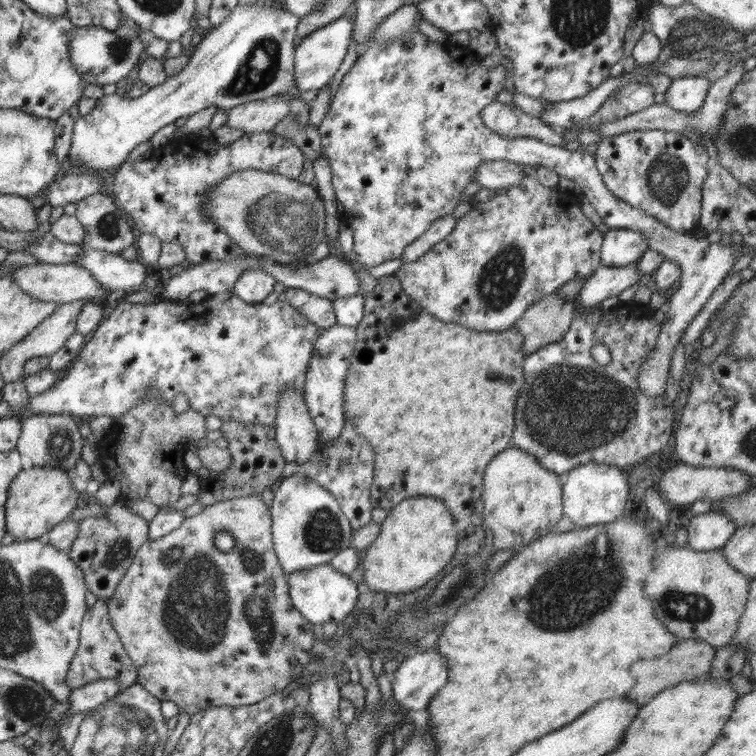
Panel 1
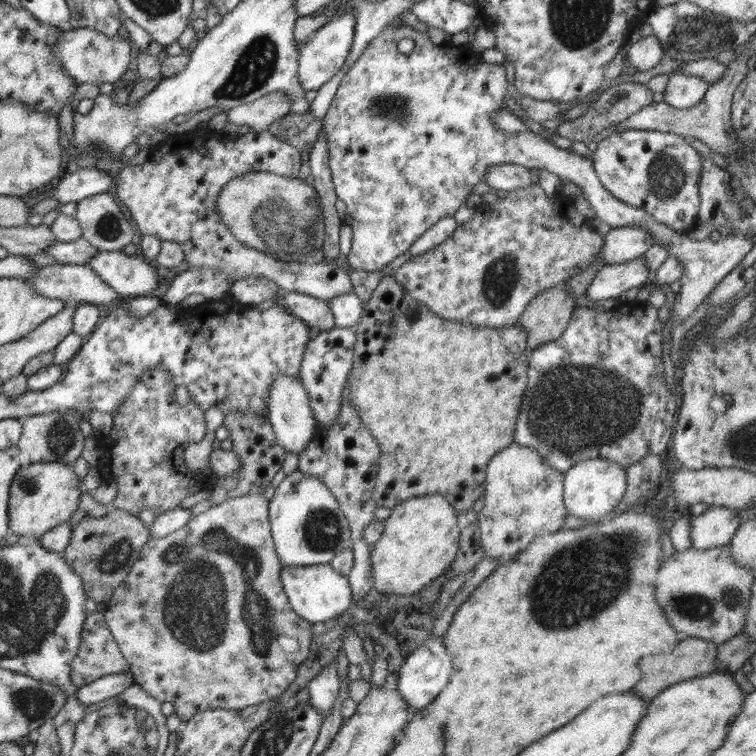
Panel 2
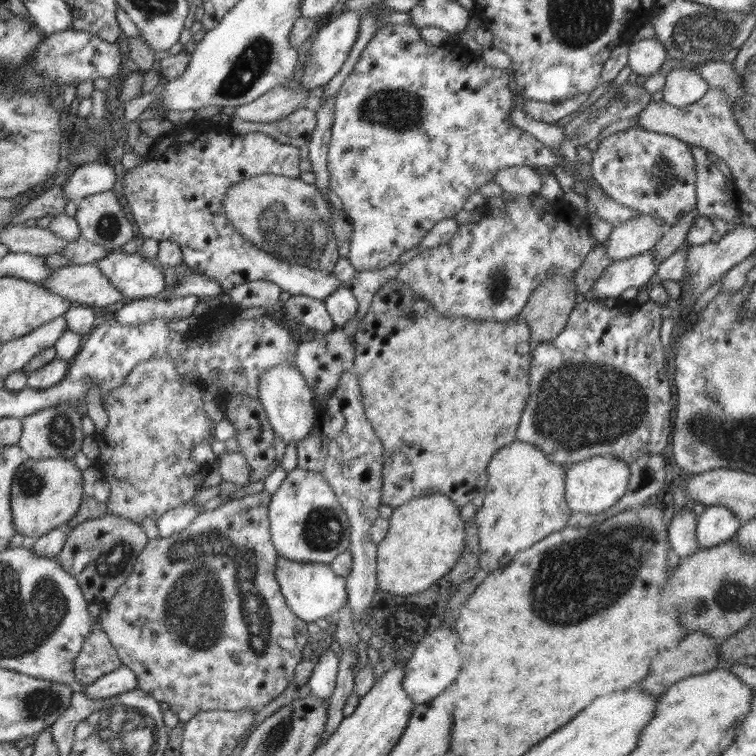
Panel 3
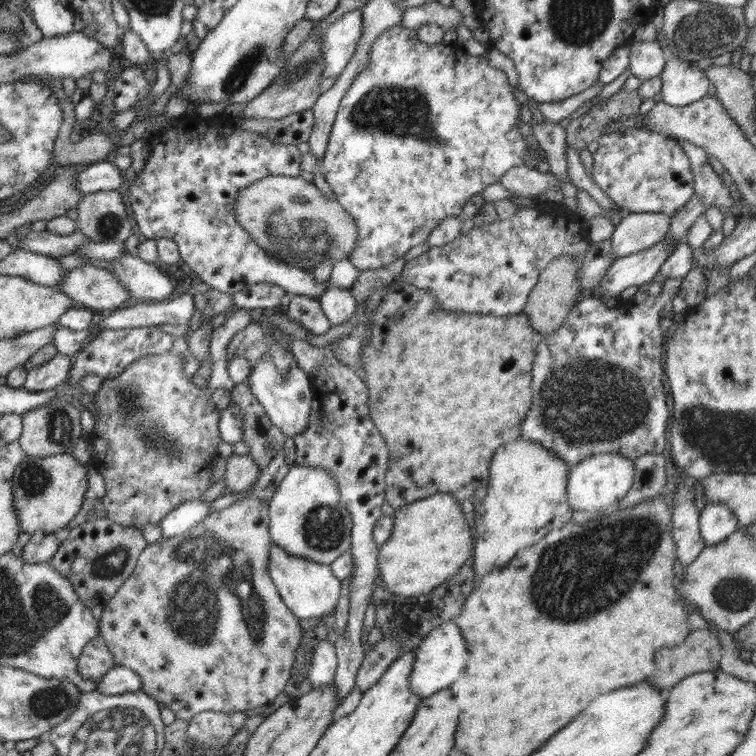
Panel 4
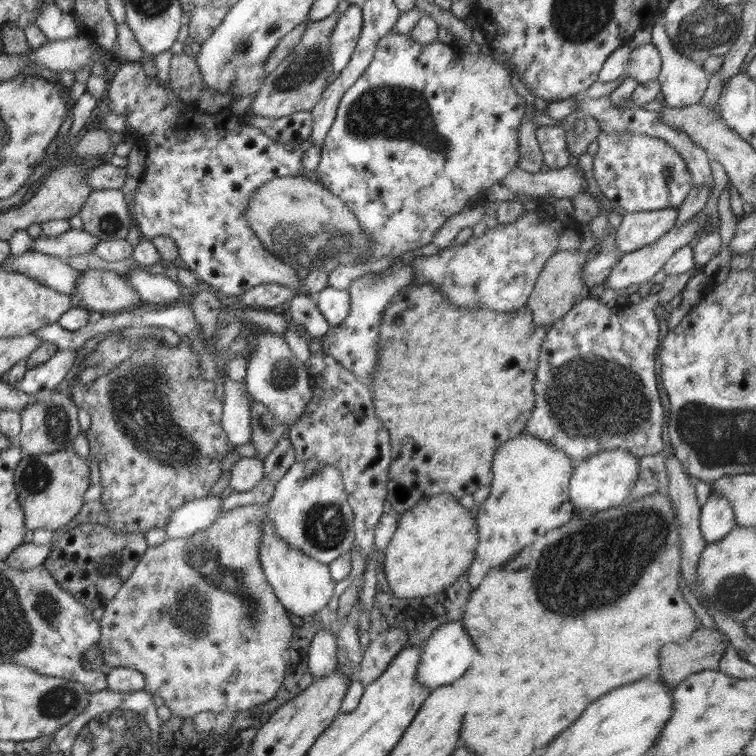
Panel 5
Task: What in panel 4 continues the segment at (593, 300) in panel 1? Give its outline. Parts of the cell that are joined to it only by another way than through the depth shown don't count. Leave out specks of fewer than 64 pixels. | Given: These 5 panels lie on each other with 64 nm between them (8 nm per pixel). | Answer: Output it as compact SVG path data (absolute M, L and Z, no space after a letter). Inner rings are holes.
M663 239L646 250L616 258L602 277L600 287L615 296L616 301L629 286L639 287L650 282L674 249L674 245Z

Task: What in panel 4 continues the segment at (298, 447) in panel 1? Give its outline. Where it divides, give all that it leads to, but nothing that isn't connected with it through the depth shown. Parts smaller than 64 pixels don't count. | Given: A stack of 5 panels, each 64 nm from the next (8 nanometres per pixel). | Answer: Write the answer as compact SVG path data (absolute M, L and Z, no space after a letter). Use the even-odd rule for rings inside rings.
M278 341L256 363L252 374L248 377L249 389L256 397L258 403L264 408L266 415L285 437L294 438L304 434L309 423L311 403L314 392L309 376L298 366L291 350Z

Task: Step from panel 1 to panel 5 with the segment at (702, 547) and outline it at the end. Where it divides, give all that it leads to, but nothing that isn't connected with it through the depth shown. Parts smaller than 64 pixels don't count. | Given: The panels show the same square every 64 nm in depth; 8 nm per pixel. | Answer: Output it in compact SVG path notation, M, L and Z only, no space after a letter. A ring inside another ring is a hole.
M712 493L701 507L699 520L701 533L708 543L719 541L737 526L732 506L726 498Z

